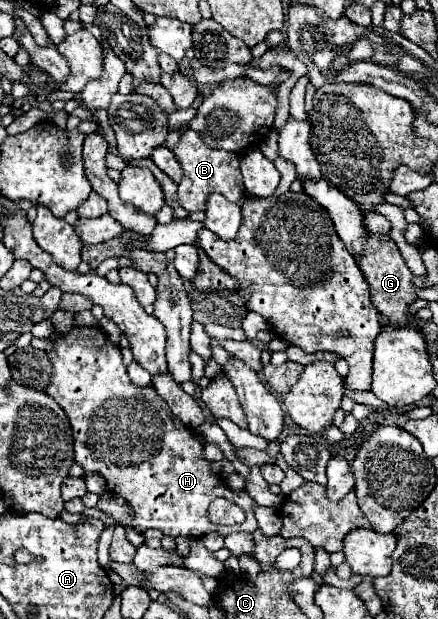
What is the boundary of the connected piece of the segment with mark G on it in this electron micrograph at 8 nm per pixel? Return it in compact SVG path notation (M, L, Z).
M368 232L364 250L356 256L356 264L370 286L370 298L372 298L372 304L378 308L378 312L388 316L396 324L402 324L406 318L410 318L406 314L406 308L408 308L408 304L414 302L416 288L412 286L412 272L404 264L402 256L398 252L398 246L392 242L392 238L386 234Z

